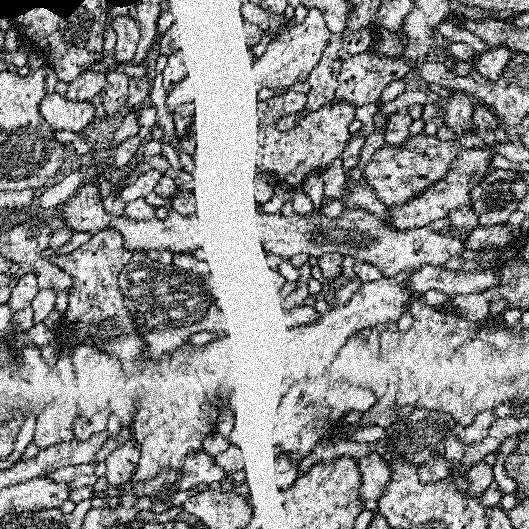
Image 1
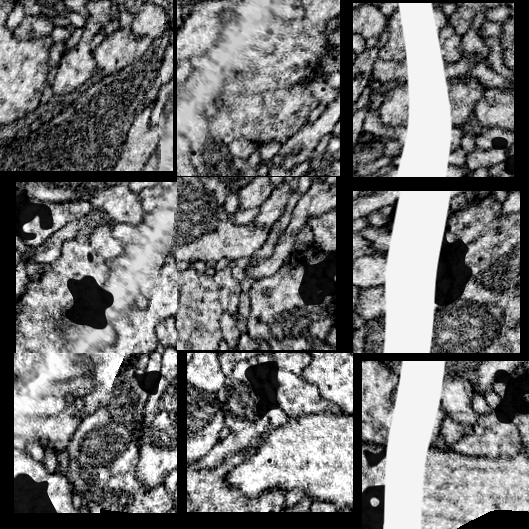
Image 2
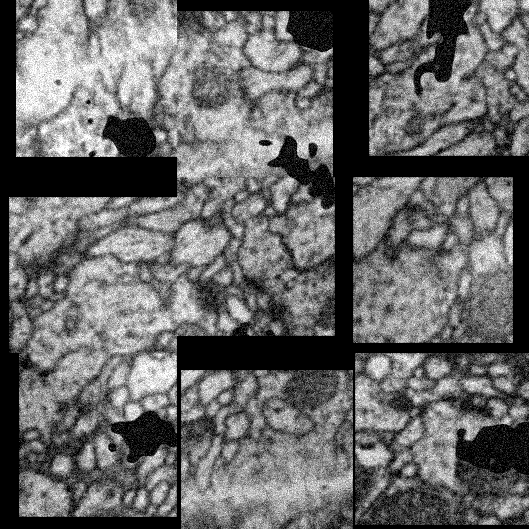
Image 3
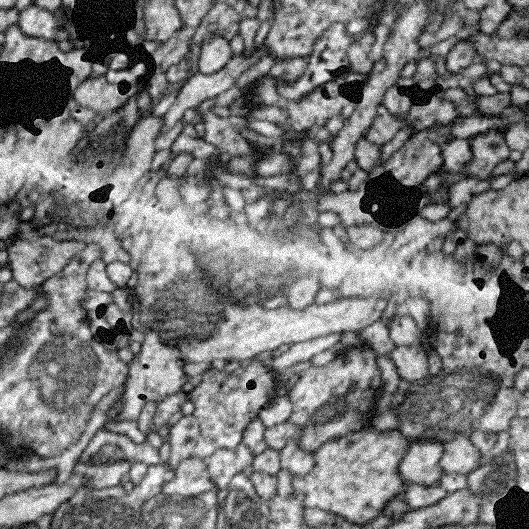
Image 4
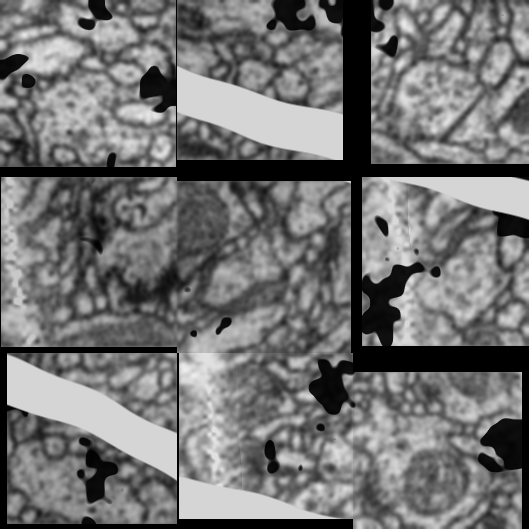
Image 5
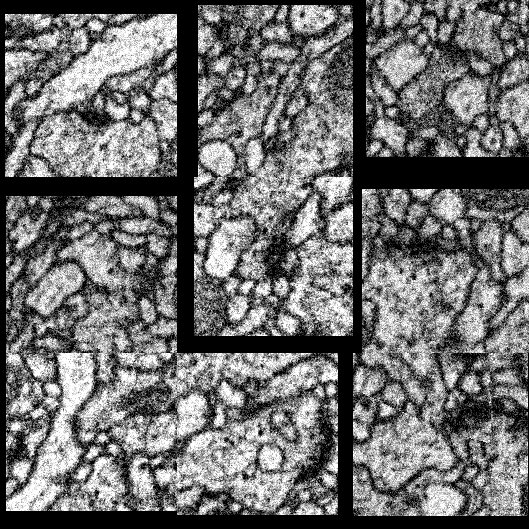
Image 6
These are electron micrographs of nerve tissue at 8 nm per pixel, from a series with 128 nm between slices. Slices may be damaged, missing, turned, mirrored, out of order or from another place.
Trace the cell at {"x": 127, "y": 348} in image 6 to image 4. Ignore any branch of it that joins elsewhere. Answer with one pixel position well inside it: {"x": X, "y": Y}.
{"x": 48, "y": 382}

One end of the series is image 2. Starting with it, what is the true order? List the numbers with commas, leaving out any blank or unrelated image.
2, 4, 1, 5, 3, 6

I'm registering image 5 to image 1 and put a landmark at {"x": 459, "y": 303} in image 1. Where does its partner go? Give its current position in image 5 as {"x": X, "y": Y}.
{"x": 109, "y": 66}

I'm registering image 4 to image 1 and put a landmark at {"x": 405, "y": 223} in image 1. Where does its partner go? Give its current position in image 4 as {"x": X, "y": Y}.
{"x": 416, "y": 176}

